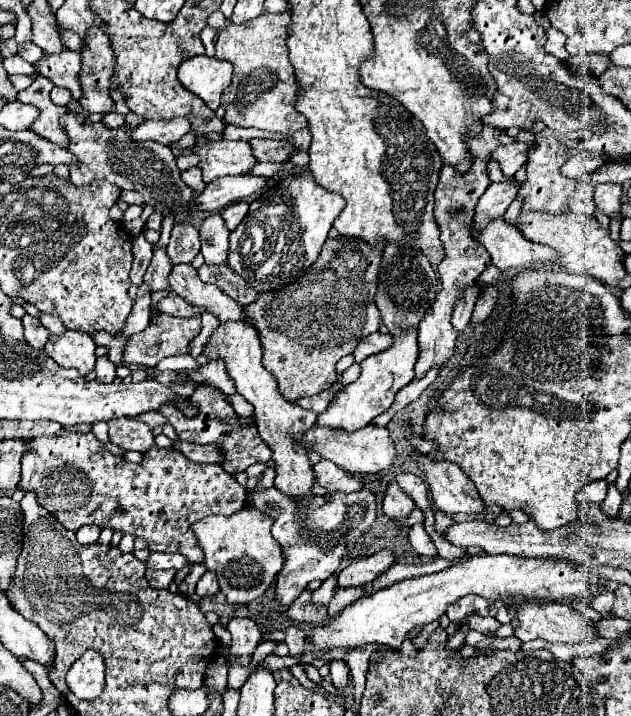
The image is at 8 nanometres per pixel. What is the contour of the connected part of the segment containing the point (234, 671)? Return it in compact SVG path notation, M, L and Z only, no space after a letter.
M227 654L221 655L220 657L226 660L226 662L231 662L228 673L228 688L240 690L246 679L251 674L252 669L240 669L240 665L238 662L236 662L236 659L234 659L235 661L233 662L233 659L230 659Z

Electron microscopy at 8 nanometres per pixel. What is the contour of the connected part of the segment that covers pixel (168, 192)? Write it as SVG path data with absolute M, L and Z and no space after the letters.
M72 111L60 117L60 125L68 135L66 149L76 157L76 163L70 165L70 181L74 185L88 185L88 181L106 179L120 189L138 191L142 197L148 195L148 201L154 203L156 211L162 215L172 213L176 223L190 219L190 215L194 213L190 205L194 193L188 185L182 183L176 159L168 145L160 145L156 141L136 143L126 127L108 129L102 121L92 125L86 123L86 115L78 115Z

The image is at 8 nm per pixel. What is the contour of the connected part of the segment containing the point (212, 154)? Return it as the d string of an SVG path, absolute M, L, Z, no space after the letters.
M198 141L194 145L194 153L200 157L198 167L202 169L204 183L210 183L222 175L242 175L256 163L246 141Z

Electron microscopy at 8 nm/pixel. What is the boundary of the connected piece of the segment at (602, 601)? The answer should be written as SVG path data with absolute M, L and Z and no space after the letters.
M604 591L591 600L590 606L600 614L607 615L611 612L615 600L614 592Z

